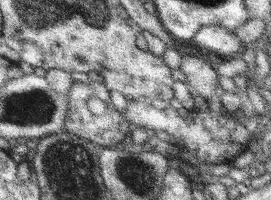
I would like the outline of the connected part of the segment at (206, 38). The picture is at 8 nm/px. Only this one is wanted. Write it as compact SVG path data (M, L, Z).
M217 25L204 27L196 34L194 41L201 48L207 48L211 54L219 54L224 59L237 57L246 49L235 31Z

